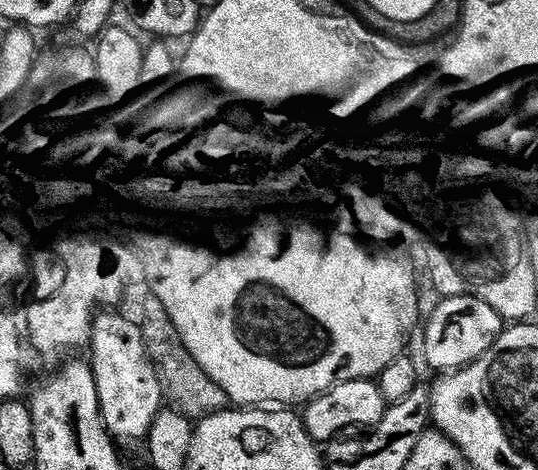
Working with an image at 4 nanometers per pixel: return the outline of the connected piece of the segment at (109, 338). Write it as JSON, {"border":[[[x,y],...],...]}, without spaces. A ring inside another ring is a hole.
{"border":[[[117,312],[101,313],[94,317],[87,347],[88,353],[93,353],[91,365],[101,419],[109,437],[118,443],[140,443],[149,433],[149,426],[158,410],[162,409],[161,385],[149,353],[145,350],[145,338],[140,325],[134,319],[132,322],[121,314],[113,314]]]}

